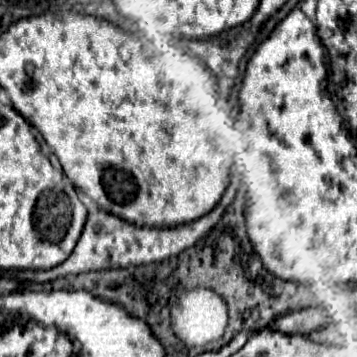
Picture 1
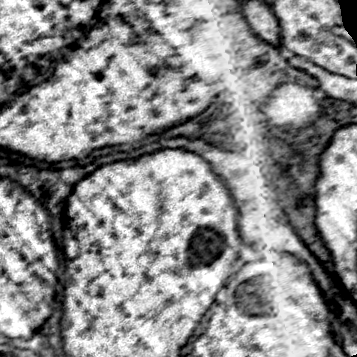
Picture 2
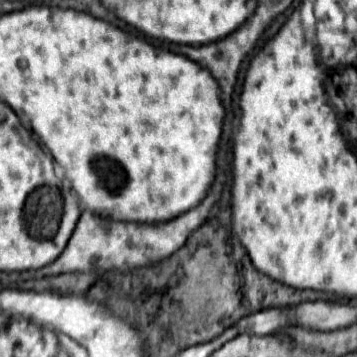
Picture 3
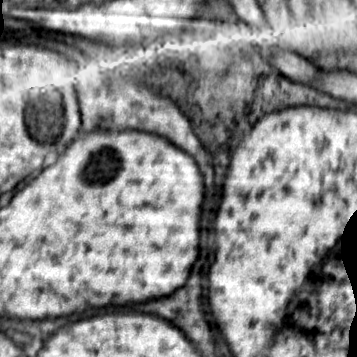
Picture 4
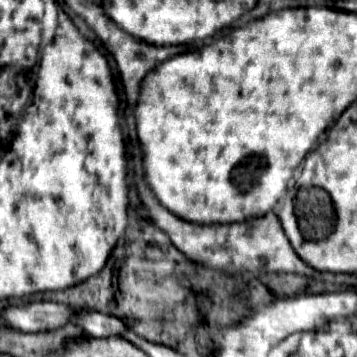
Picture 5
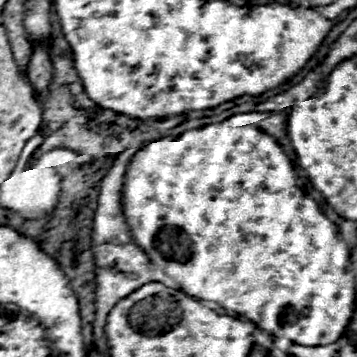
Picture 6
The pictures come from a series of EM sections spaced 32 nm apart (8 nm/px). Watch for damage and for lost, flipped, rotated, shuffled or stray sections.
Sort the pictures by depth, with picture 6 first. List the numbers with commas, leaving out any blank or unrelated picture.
6, 1, 2, 4, 3, 5

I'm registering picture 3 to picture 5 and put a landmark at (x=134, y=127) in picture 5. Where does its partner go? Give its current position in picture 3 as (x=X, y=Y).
(x=222, y=127)

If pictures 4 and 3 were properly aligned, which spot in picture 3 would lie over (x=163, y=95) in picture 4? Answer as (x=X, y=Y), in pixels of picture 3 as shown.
(x=154, y=260)

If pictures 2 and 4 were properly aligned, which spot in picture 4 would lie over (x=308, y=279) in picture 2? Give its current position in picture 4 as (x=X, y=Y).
(x=62, y=65)

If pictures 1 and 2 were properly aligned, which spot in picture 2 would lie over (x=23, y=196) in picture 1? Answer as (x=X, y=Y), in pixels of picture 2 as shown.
(x=254, y=328)

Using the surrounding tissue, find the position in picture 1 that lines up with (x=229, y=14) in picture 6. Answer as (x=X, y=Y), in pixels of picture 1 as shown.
(x=326, y=109)

